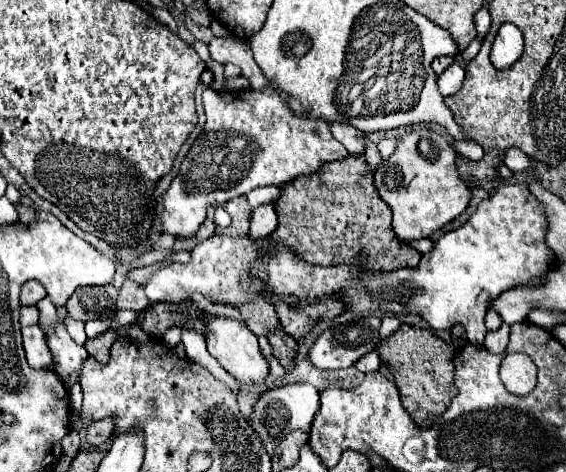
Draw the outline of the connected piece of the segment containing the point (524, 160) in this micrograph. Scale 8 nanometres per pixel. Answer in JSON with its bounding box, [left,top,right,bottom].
[503,148,531,172]

